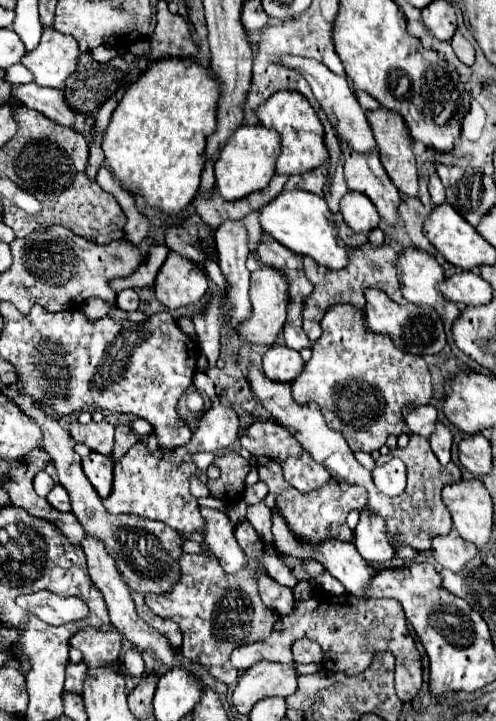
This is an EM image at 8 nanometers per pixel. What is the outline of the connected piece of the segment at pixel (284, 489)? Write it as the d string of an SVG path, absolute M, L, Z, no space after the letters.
M269 462L265 466L259 466L259 480L269 486L269 494L263 500L271 510L277 508L279 516L287 522L293 536L301 542L307 542L311 546L321 544L325 540L341 540L341 542L353 542L353 530L347 526L345 518L351 510L361 512L367 506L367 494L361 490L361 486L349 486L341 480L331 478L329 484L325 484L321 490L313 490L309 494L301 494L295 490L289 482L283 478L283 470L279 464Z

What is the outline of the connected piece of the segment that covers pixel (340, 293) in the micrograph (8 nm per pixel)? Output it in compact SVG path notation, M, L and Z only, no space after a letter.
M365 244L361 248L355 248L355 250L349 248L349 264L343 270L323 268L317 262L313 262L313 258L303 258L303 266L305 266L307 278L315 286L315 290L303 300L303 318L305 320L319 322L323 318L323 314L333 304L345 304L347 302L347 304L353 304L353 306L363 310L363 306L365 306L365 290L367 288L383 290L397 304L405 302L405 298L401 294L401 282L399 282L399 276L397 276L397 252L393 248L389 248L389 246L373 248L373 246Z

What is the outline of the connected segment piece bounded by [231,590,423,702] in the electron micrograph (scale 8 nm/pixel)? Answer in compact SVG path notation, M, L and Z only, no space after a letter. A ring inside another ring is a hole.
M315 590L311 600L297 602L289 616L277 620L271 638L267 638L265 642L239 646L231 654L231 662L237 670L247 670L261 660L293 662L291 646L295 640L305 638L305 636L315 640L323 648L327 670L345 672L347 676L367 670L377 652L391 652L397 664L397 674L395 674L397 696L403 696L403 702L411 702L421 690L423 684L421 656L407 630L401 604L387 598L381 598L381 600L353 598L351 594L333 596L323 590Z

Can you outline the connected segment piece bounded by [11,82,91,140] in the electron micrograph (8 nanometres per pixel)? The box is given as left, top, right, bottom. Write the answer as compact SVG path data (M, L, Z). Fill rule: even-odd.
M29 82L23 86L15 86L11 96L17 98L17 102L21 102L27 108L47 114L47 118L51 118L53 122L83 132L87 140L91 138L89 136L91 126L87 124L89 118L81 118L81 122L73 122L73 114L69 114L69 106L65 106L61 102L61 90L45 90L45 88L37 86L35 82Z

